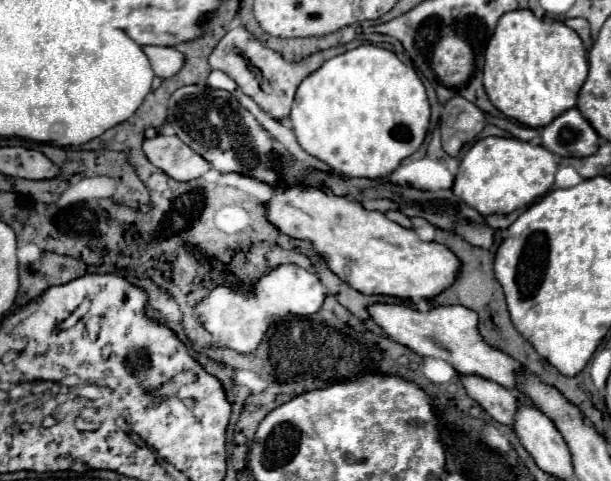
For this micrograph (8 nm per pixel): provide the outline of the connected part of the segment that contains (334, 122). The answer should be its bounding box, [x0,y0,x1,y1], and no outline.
[290,44,430,178]

